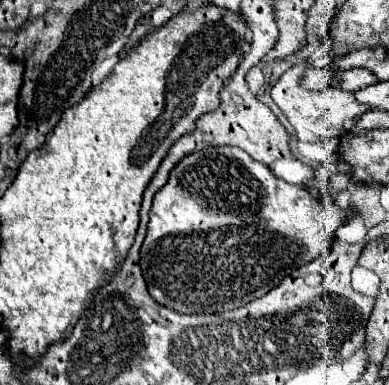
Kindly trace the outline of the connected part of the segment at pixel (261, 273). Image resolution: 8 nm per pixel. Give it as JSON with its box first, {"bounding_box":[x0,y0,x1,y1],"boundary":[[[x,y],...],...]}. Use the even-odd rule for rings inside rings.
{"bounding_box":[140,147,348,315],"boundary":[[[238,147],[192,151],[180,159],[170,171],[166,185],[154,195],[148,233],[140,251],[142,275],[152,299],[176,313],[208,315],[232,311],[274,289],[292,267],[310,263],[326,251],[334,231],[346,217],[348,211],[338,209],[332,201],[324,205],[308,189],[278,179],[266,165],[254,161]]]}

